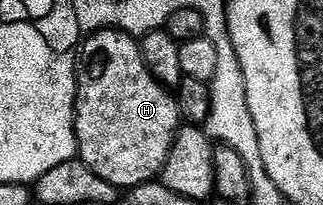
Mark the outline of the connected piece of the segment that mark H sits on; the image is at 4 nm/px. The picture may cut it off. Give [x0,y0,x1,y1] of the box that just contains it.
[83,28,183,184]

